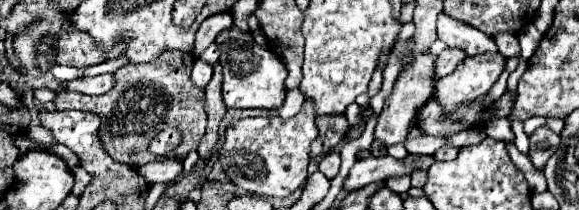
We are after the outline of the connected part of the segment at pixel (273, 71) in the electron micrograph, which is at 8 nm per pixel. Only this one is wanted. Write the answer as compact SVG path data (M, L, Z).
M235 26L223 30L217 36L217 46L221 50L221 66L223 66L223 100L227 108L267 108L279 110L285 100L285 78L287 68L267 46L259 46L253 42L253 36L237 30Z

